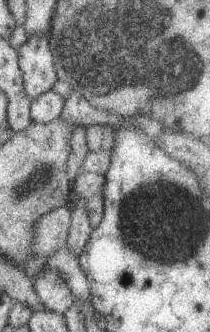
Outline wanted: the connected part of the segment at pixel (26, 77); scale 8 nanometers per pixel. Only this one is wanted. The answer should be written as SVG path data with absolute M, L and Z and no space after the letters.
M49 35L27 36L18 50L18 60L23 72L23 86L31 99L52 90L58 80Z

